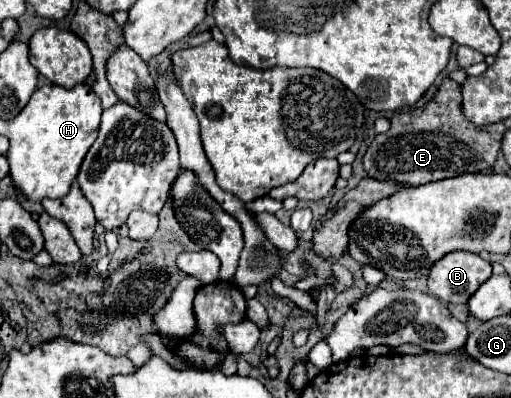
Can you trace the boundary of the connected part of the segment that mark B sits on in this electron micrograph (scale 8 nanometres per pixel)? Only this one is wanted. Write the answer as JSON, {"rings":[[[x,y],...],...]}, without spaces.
{"rings":[[[451,252],[431,266],[429,292],[443,302],[465,304],[489,276],[491,264],[479,254]]]}

